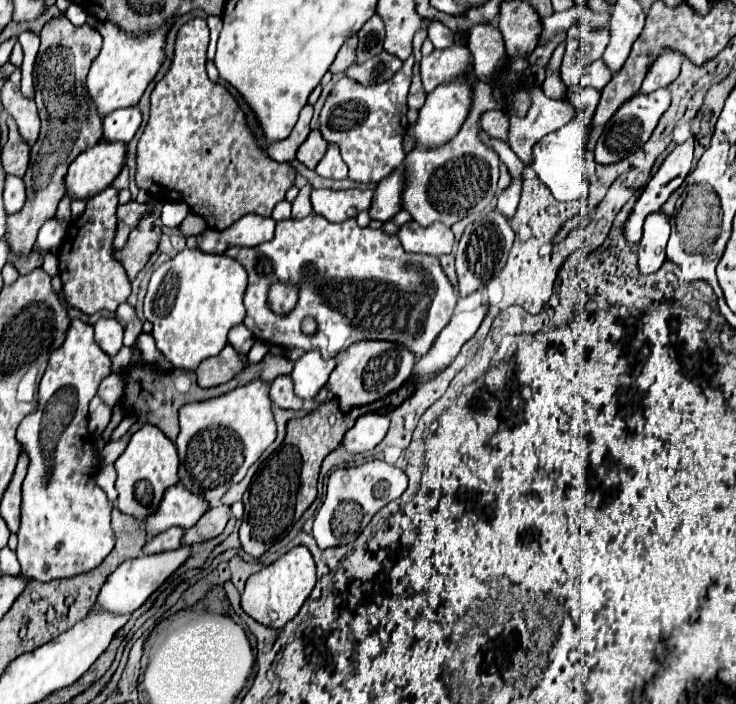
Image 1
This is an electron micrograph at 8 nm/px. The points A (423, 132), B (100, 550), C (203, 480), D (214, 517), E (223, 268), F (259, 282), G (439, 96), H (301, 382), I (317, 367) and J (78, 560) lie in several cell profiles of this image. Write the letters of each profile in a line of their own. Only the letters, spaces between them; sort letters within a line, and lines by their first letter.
A G
B J
C
D
E
F
H I

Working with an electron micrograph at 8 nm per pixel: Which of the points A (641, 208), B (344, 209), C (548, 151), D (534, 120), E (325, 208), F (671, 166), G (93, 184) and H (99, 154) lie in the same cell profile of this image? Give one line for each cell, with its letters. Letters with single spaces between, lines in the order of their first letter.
A F
B E
C
D
G H

